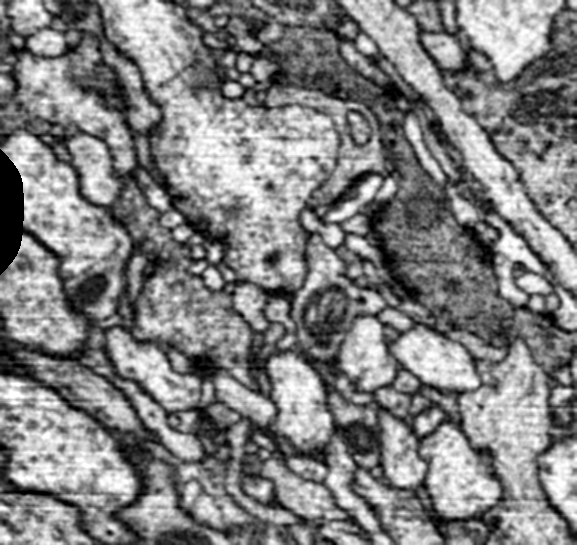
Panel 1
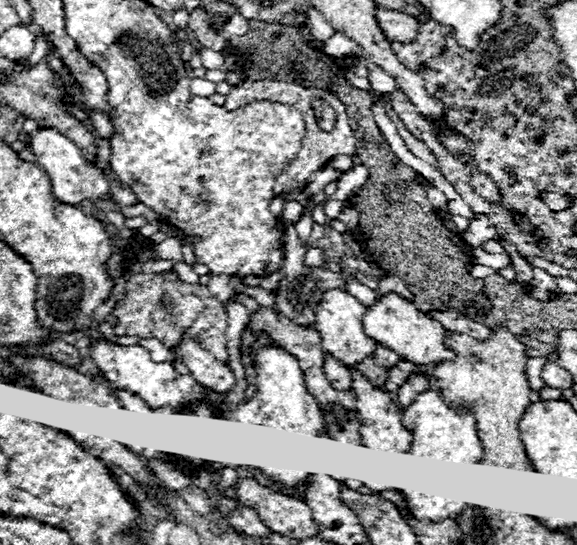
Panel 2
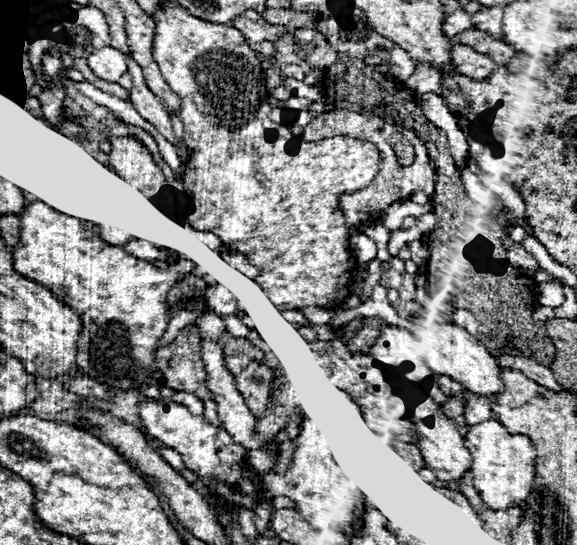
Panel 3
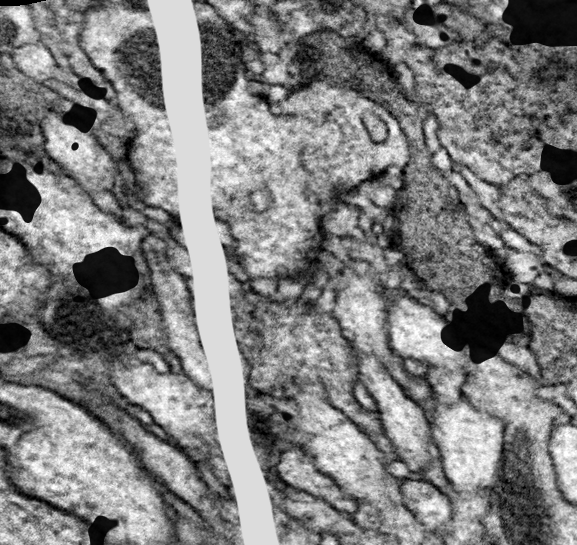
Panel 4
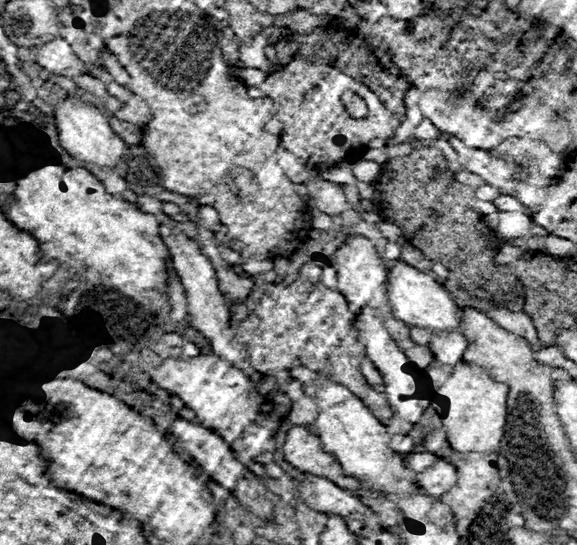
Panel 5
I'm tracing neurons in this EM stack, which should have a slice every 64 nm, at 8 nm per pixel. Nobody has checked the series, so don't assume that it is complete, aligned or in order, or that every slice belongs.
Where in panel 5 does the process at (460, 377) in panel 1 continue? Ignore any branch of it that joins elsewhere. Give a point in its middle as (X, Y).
(412, 296)

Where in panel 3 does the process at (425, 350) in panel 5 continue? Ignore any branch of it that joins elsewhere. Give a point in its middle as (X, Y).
(455, 407)

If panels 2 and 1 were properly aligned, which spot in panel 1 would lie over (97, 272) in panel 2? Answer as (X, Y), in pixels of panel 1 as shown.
(123, 274)

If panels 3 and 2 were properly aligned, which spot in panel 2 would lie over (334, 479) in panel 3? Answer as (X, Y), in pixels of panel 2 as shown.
(302, 407)

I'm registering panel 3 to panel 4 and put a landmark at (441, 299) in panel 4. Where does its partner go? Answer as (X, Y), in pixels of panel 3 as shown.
(471, 318)

